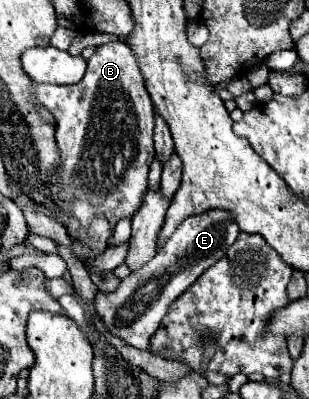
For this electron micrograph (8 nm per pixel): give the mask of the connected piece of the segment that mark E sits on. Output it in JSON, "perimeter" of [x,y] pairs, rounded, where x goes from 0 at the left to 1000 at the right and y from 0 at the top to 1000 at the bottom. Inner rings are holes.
{"perimeter":[[[673,526],[660,536],[634,536],[602,546],[570,581],[544,596],[524,632],[505,637],[479,662],[466,662],[447,682],[408,692],[369,732],[317,732],[311,737],[311,777],[343,817],[350,832],[388,842],[414,862],[453,877],[485,872],[485,842],[518,817],[524,792],[537,787],[544,767],[615,717],[628,702],[673,677],[693,657],[706,657],[738,617],[770,591],[770,561],[751,531],[725,526]]]}

